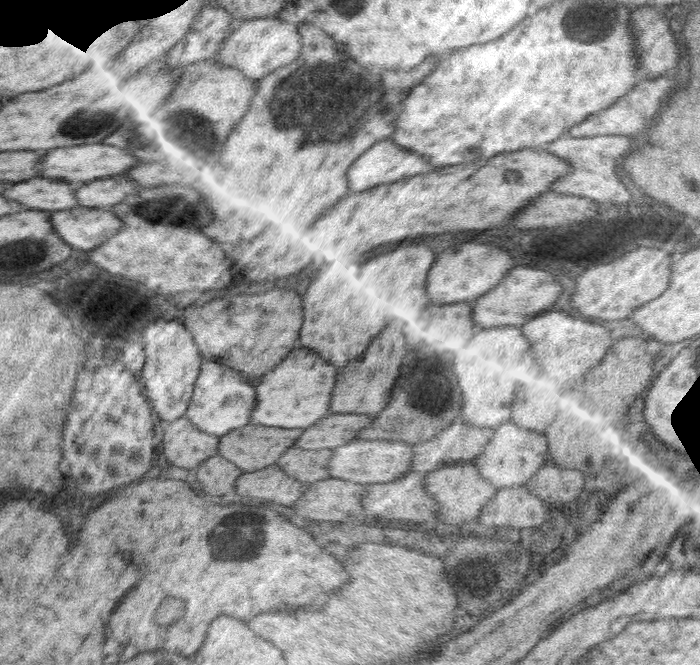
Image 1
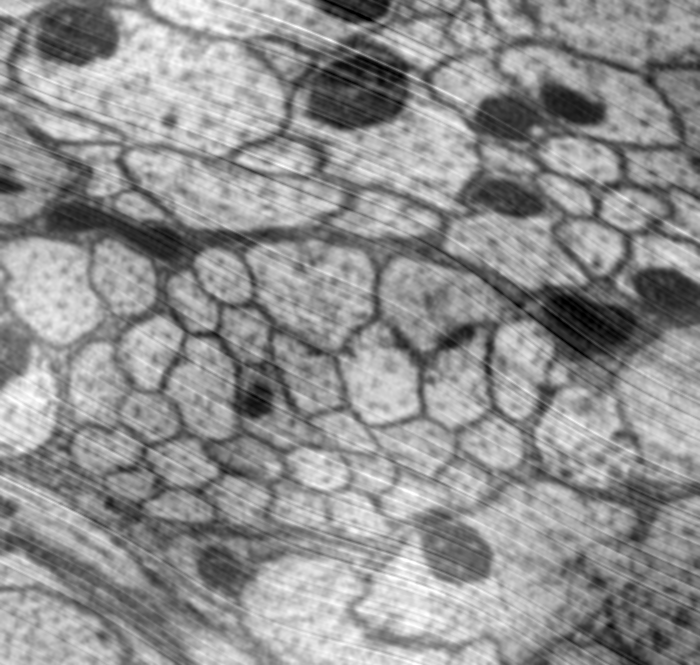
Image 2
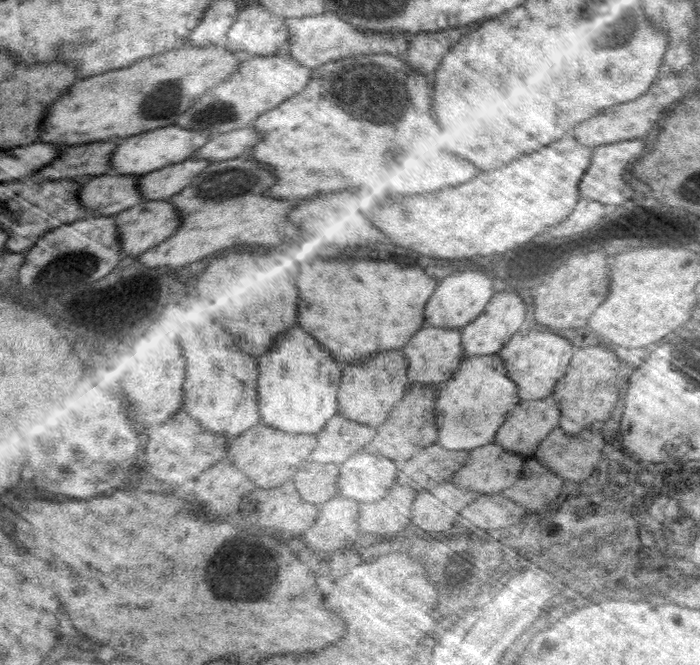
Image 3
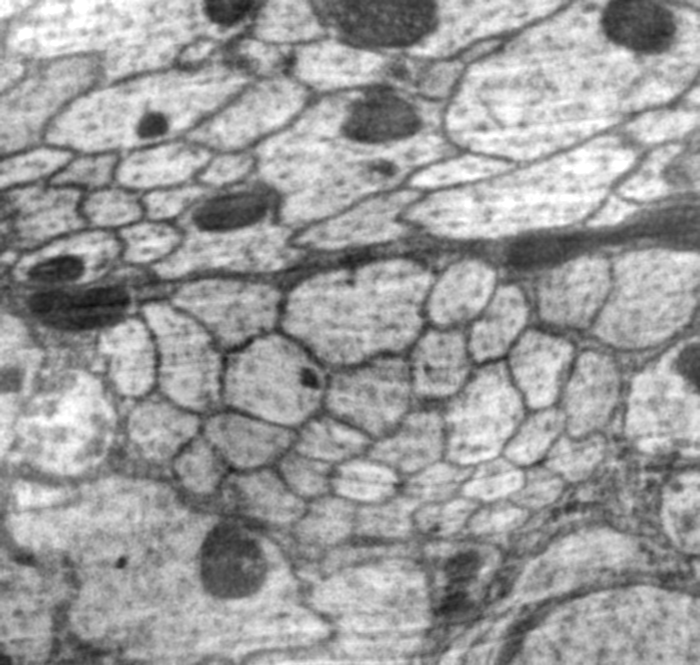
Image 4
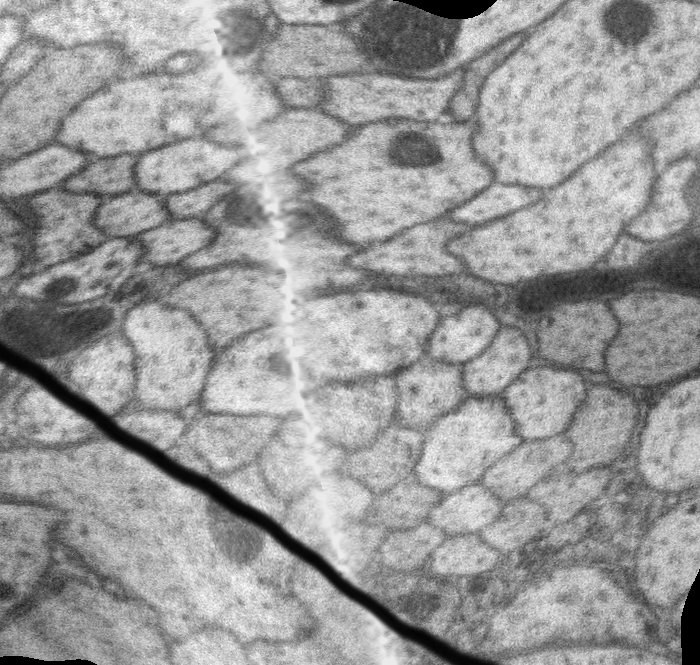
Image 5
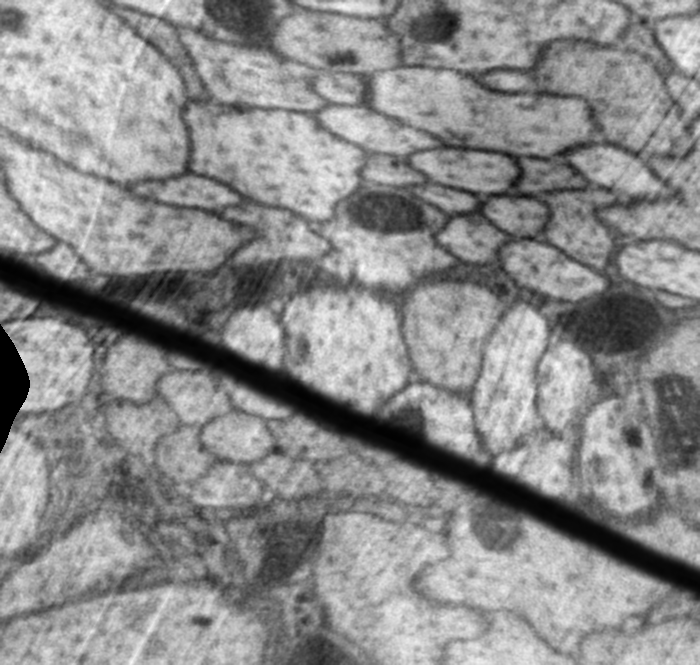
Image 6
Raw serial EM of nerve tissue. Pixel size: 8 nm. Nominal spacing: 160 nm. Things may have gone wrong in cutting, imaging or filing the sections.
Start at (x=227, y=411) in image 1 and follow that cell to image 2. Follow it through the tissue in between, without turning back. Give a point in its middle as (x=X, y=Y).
(x=454, y=400)

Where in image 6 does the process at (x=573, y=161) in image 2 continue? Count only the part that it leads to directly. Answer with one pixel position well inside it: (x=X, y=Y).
(x=479, y=171)

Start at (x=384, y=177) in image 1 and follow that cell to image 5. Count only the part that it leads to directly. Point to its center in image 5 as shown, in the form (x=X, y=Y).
(x=498, y=200)

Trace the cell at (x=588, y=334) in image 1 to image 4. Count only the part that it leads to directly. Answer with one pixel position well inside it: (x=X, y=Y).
(x=542, y=369)

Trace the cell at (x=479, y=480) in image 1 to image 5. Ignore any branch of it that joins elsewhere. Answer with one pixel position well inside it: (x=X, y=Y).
(x=410, y=549)

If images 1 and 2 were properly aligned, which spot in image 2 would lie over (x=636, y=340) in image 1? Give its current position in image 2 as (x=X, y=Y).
(x=88, y=337)

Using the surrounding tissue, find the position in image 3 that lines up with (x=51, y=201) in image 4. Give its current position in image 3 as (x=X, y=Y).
(x=69, y=191)

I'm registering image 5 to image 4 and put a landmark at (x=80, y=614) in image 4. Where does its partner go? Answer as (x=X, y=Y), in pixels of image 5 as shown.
(x=90, y=542)

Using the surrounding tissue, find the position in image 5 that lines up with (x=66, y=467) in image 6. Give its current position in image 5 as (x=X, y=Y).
(x=616, y=532)

